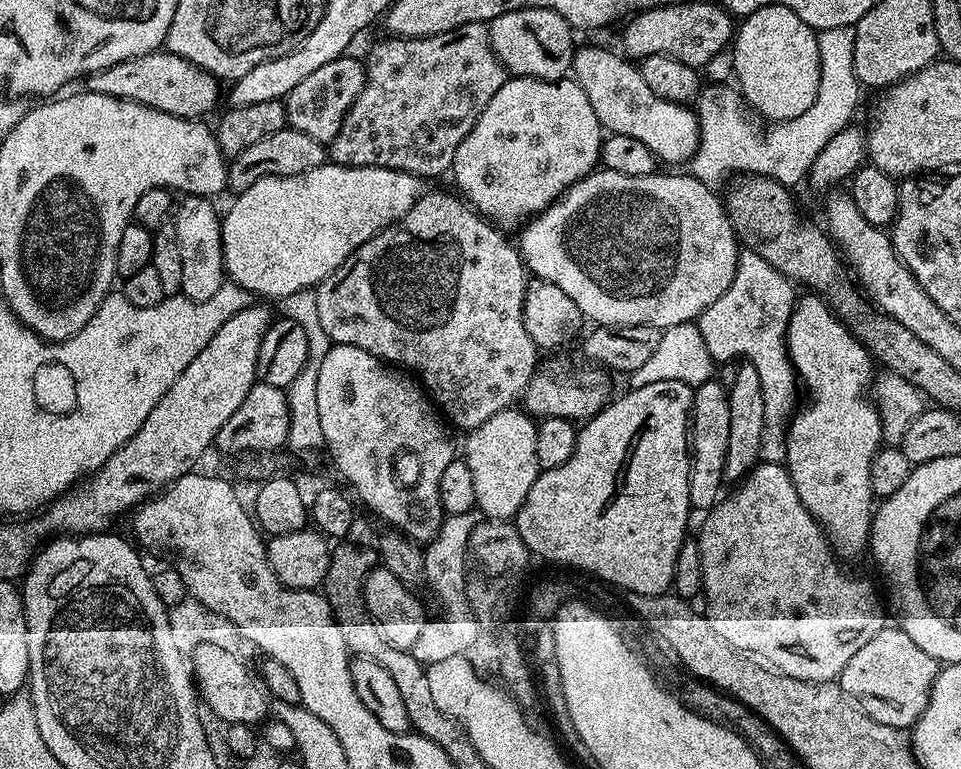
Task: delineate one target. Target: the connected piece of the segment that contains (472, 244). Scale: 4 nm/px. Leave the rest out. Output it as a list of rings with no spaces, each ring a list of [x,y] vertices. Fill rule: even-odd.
[[[425,191],[424,195],[418,198],[418,202],[414,202],[414,206],[410,206],[410,210],[406,210],[406,214],[401,220],[394,221],[378,234],[374,234],[374,238],[370,238],[365,244],[358,246],[358,250],[354,250],[354,254],[350,254],[350,258],[346,258],[346,262],[342,262],[342,266],[338,266],[338,270],[331,272],[321,284],[316,285],[314,291],[322,330],[326,330],[326,334],[333,344],[358,346],[358,350],[366,350],[378,357],[379,360],[399,366],[404,370],[411,370],[418,377],[419,383],[426,389],[427,395],[434,401],[435,407],[449,421],[452,419],[458,427],[464,428],[463,430],[471,430],[482,426],[482,422],[494,418],[494,414],[498,414],[502,410],[513,407],[523,397],[530,378],[536,373],[538,363],[536,343],[530,338],[524,325],[524,295],[530,283],[530,276],[526,271],[519,247],[513,241],[511,244],[499,231],[503,232],[495,223],[489,222],[457,195],[451,196],[448,192]]]

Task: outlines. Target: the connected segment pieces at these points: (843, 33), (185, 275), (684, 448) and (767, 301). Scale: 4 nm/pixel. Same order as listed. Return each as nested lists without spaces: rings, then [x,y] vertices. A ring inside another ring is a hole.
[[[855,27],[825,28],[819,33],[817,42],[818,54],[821,55],[821,81],[818,83],[816,101],[796,118],[769,123],[768,129],[759,128],[752,121],[753,113],[735,91],[732,93],[728,88],[701,87],[694,104],[700,123],[700,144],[690,161],[696,179],[703,184],[717,186],[720,183],[723,185],[733,174],[751,174],[769,176],[785,186],[793,186],[799,180],[801,183],[811,170],[814,158],[818,158],[822,146],[826,146],[826,142],[830,142],[838,130],[853,123],[852,115],[860,104],[862,85],[854,74],[855,33]]]
[[[185,195],[184,200],[175,205],[174,223],[178,230],[178,247],[182,253],[182,286],[180,292],[189,296],[192,300],[209,300],[218,294],[218,290],[226,283],[226,273],[224,270],[224,255],[222,254],[222,230],[220,222],[221,213],[216,213],[216,208],[211,199],[206,196],[189,196]]]
[[[650,382],[650,386],[638,386],[637,388],[629,387],[628,393],[625,396],[620,396],[613,399],[611,402],[604,405],[604,408],[591,420],[587,421],[576,433],[576,445],[574,446],[574,454],[570,454],[570,459],[567,462],[562,462],[562,466],[554,466],[553,468],[546,468],[541,471],[539,478],[534,482],[534,486],[530,486],[530,494],[526,494],[526,502],[522,502],[522,506],[518,510],[518,514],[514,518],[514,523],[518,534],[522,538],[522,542],[528,547],[529,553],[541,556],[544,560],[553,560],[556,564],[569,564],[572,568],[581,568],[584,572],[593,572],[597,581],[603,582],[608,586],[615,586],[617,584],[620,588],[625,588],[628,594],[632,596],[662,596],[665,595],[672,587],[672,579],[674,578],[674,562],[678,562],[678,550],[684,545],[688,532],[688,512],[690,513],[690,505],[688,502],[688,495],[690,494],[690,486],[688,479],[690,478],[690,470],[692,469],[692,454],[690,451],[690,421],[692,418],[692,394],[693,389],[689,384],[682,382]]]
[[[741,251],[736,257],[736,269],[734,278],[730,286],[718,298],[718,302],[710,302],[706,310],[698,317],[700,333],[702,338],[707,340],[709,348],[719,350],[719,348],[737,348],[740,352],[745,352],[747,359],[758,370],[758,378],[762,378],[762,394],[766,400],[766,418],[764,419],[764,433],[762,434],[762,446],[760,455],[767,463],[784,464],[784,434],[788,426],[790,417],[797,411],[796,388],[798,392],[798,377],[792,369],[792,360],[788,357],[788,342],[786,333],[792,308],[797,302],[798,292],[793,281],[782,275],[762,254]]]

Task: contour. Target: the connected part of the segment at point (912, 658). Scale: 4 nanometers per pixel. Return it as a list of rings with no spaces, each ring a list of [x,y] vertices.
[[[885,626],[846,662],[842,674],[838,677],[840,689],[874,722],[882,722],[886,726],[911,729],[916,719],[926,710],[930,690],[940,673],[942,665],[939,660],[930,658],[922,646],[918,646],[898,626]]]

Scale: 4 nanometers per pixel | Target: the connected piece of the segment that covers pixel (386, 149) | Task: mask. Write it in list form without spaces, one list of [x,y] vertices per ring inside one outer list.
[[[463,24],[454,30],[446,30],[442,34],[419,36],[409,40],[403,38],[387,39],[382,41],[381,44],[374,45],[372,53],[369,54],[368,60],[366,59],[362,90],[350,106],[350,110],[342,122],[342,130],[338,130],[338,134],[330,145],[331,163],[350,166],[351,168],[393,168],[421,178],[440,176],[443,172],[445,175],[451,169],[454,154],[458,154],[458,146],[462,146],[462,138],[466,138],[466,134],[470,134],[470,130],[474,130],[474,122],[482,114],[482,110],[486,110],[486,102],[490,102],[490,98],[494,98],[494,94],[498,94],[498,86],[502,86],[506,79],[506,73],[500,65],[500,59],[497,58],[490,46],[488,24]]]

